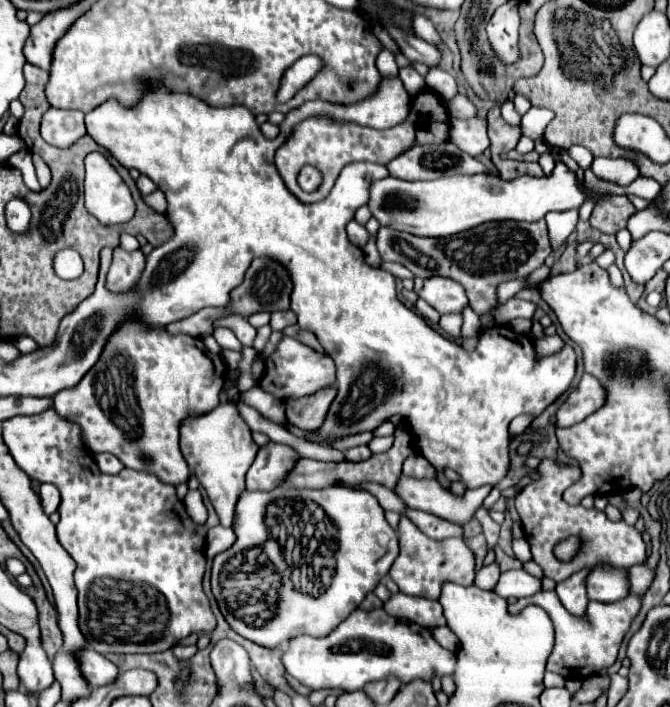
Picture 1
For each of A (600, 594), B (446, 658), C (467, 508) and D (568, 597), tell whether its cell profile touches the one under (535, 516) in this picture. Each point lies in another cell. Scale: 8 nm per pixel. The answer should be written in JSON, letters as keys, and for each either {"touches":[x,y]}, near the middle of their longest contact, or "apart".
{"A":{"touches":[609,564]},"B":"apart","C":"apart","D":{"touches":[574,573]}}

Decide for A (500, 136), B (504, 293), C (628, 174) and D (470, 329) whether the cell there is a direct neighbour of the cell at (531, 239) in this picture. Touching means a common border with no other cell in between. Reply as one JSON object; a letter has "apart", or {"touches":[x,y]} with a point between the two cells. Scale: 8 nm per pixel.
{"A":"apart","B":{"touches":[502,283]},"C":"apart","D":{"touches":[473,310]}}

